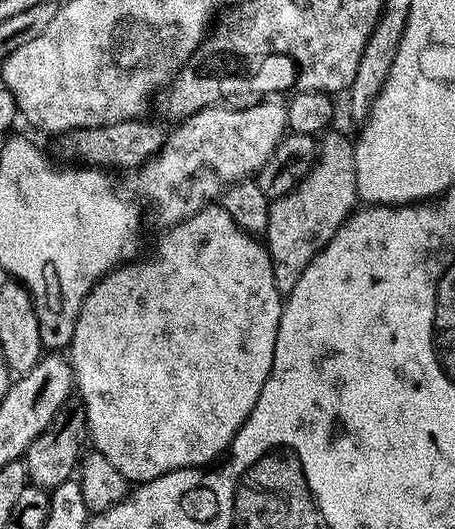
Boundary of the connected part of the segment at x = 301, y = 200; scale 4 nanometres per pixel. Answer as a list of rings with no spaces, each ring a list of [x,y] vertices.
[[[329,130],[320,137],[317,158],[313,168],[300,180],[292,190],[283,194],[269,205],[270,217],[267,218],[266,230],[263,233],[263,243],[269,249],[271,266],[275,274],[275,286],[282,294],[287,294],[299,282],[303,270],[331,242],[331,238],[341,229],[342,224],[349,219],[351,213],[358,207],[357,183],[355,182],[355,144],[341,132]]]

